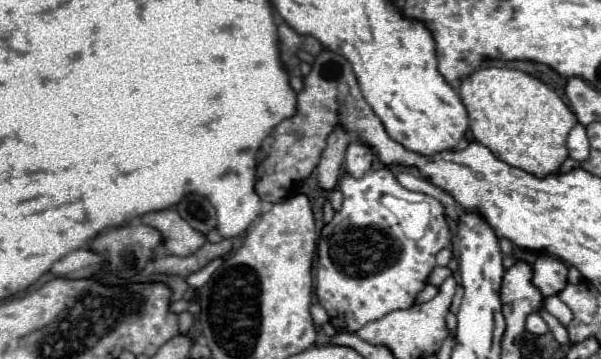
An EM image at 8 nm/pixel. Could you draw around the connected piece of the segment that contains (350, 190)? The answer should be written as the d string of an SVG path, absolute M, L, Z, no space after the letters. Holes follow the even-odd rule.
M387 167L369 171L361 179L345 175L339 179L339 189L343 193L343 207L341 211L335 213L333 221L323 227L321 241L317 247L317 253L321 253L317 259L317 301L321 307L325 307L335 327L343 327L347 331L359 331L363 325L377 321L391 311L409 309L413 305L415 295L427 285L427 277L435 267L435 255L443 247L451 245L451 231L445 219L443 203L431 195L405 189ZM383 195L395 195L399 199L411 199L411 201L427 201L431 205L431 223L423 239L411 241L401 233L397 225L387 223L387 211L381 205Z

